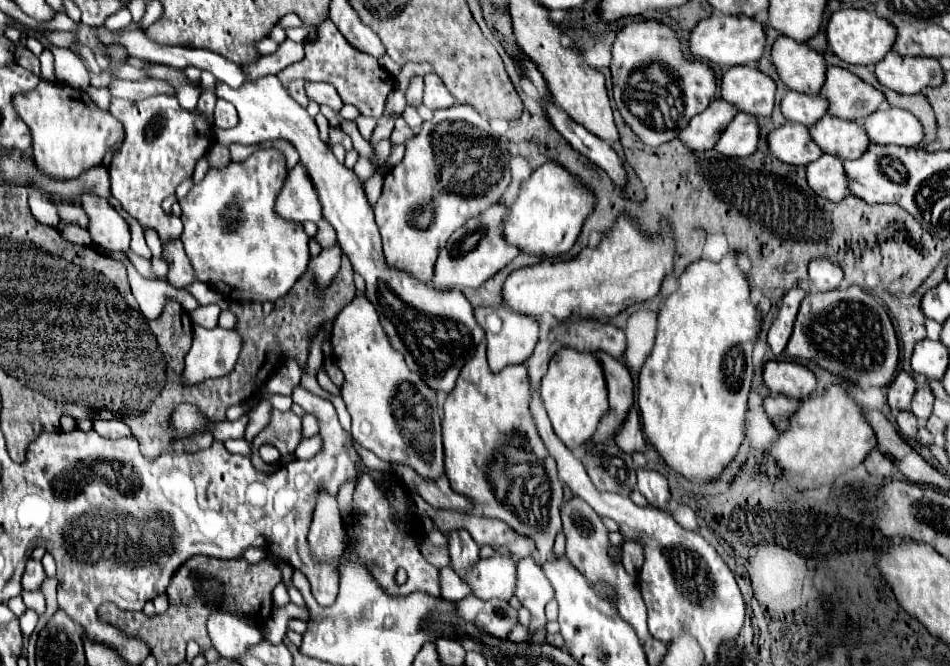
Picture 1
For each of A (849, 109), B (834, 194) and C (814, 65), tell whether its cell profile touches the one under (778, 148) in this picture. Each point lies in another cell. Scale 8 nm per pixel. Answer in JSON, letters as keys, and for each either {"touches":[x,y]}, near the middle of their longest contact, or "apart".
{"A":"apart","B":{"touches":[816,159]},"C":"apart"}

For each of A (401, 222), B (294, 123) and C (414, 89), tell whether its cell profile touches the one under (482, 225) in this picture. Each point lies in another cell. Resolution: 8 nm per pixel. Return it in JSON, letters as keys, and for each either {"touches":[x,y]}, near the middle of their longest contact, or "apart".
{"A":{"touches":[453,232]},"B":{"touches":[443,290]},"C":"apart"}

